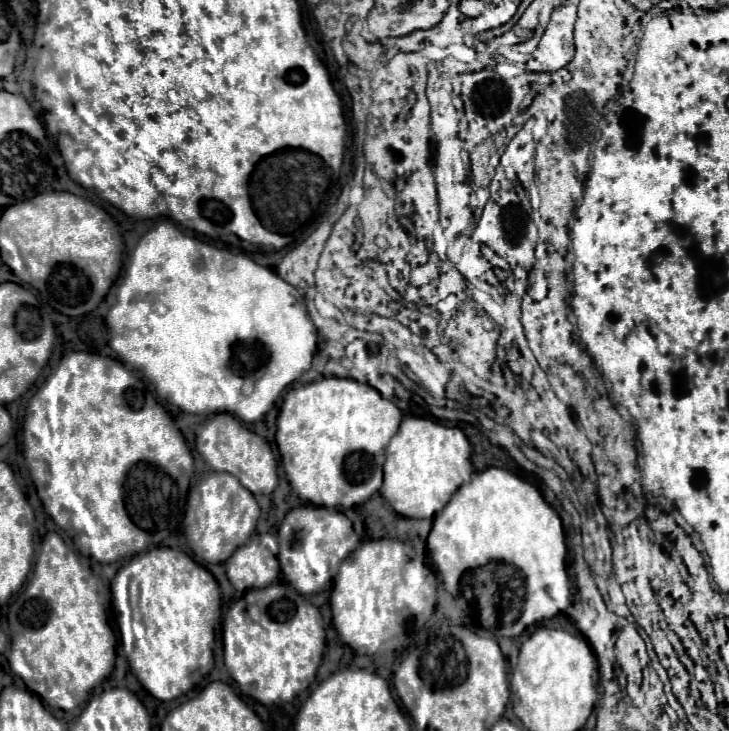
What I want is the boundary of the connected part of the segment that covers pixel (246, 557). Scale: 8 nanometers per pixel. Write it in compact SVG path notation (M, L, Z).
M248 543L236 549L236 553L224 563L230 583L238 589L262 589L270 585L278 573L278 559L262 545Z

